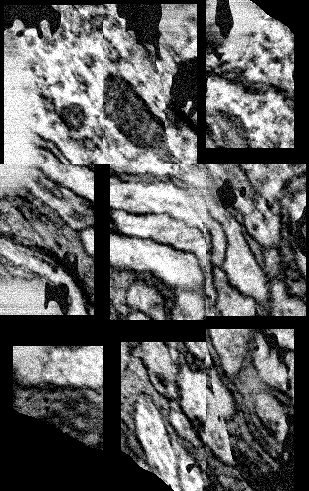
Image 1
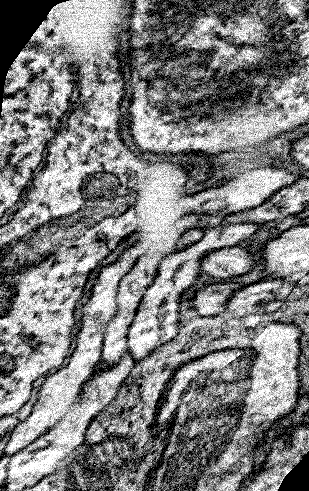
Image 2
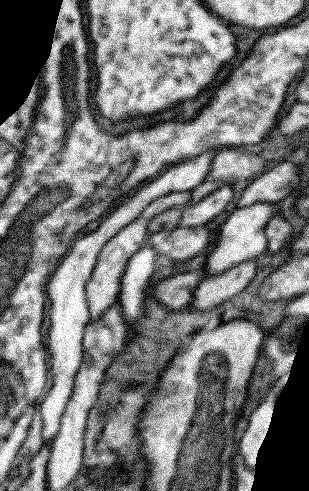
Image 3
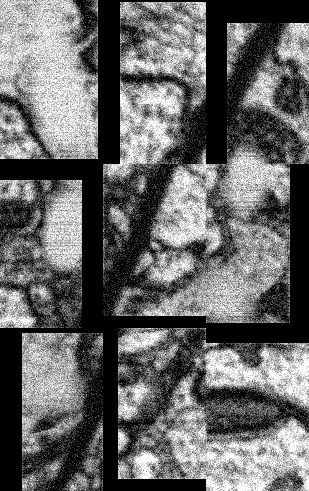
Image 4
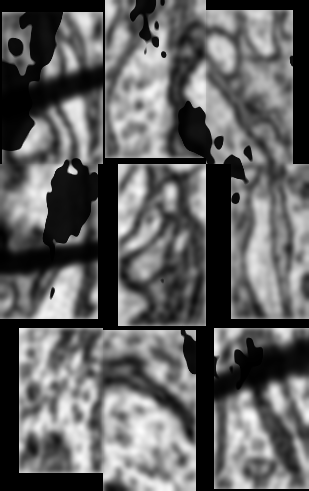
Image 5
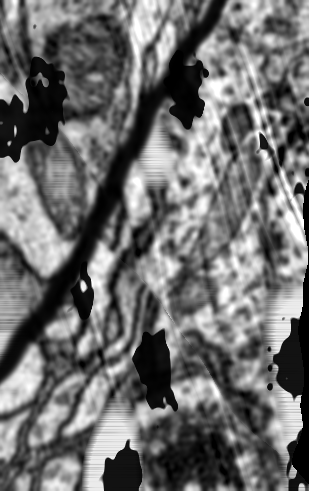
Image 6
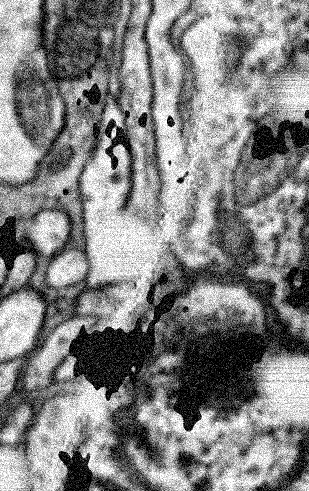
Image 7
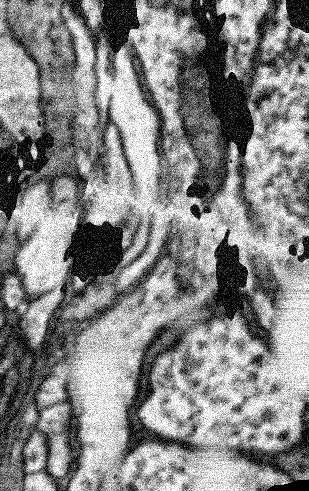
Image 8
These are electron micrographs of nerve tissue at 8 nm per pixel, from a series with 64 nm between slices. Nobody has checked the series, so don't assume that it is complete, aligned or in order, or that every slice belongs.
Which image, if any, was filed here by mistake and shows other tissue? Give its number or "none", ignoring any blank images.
4

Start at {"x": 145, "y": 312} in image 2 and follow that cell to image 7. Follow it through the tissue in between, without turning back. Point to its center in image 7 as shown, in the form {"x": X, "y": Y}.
{"x": 105, "y": 185}

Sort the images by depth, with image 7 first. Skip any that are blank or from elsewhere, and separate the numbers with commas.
7, 6, 2, 1, 3, 8, 5

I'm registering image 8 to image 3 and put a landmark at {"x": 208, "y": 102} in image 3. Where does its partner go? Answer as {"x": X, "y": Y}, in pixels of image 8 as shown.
{"x": 134, "y": 356}

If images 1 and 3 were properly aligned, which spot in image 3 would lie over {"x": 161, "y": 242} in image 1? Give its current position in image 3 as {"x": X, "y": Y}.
{"x": 114, "y": 282}

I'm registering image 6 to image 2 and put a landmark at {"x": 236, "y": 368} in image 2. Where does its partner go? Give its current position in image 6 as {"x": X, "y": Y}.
{"x": 65, "y": 219}

